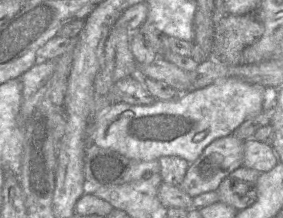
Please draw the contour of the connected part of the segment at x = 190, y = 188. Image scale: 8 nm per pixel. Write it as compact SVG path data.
M234 135L216 139L193 163L190 163L179 187L193 198L216 191L229 174L243 166L243 158L243 141Z

